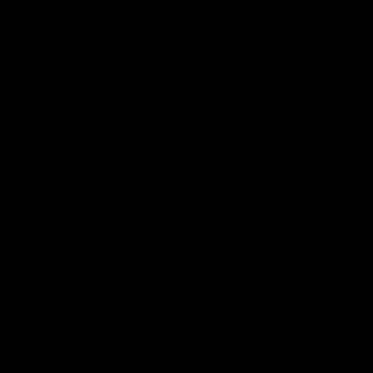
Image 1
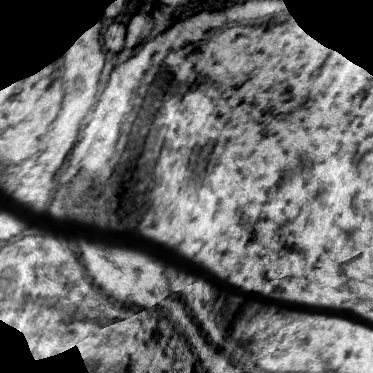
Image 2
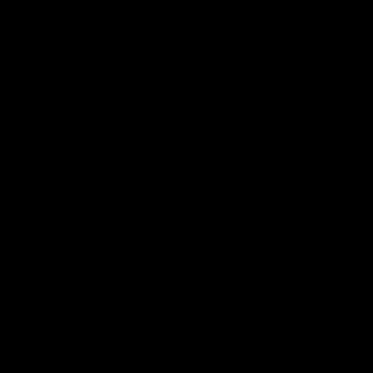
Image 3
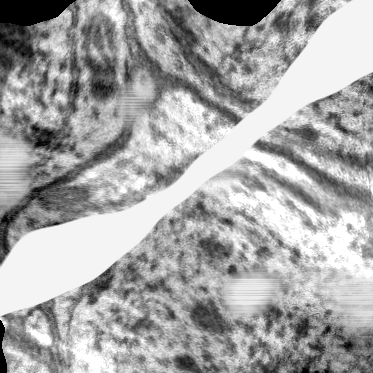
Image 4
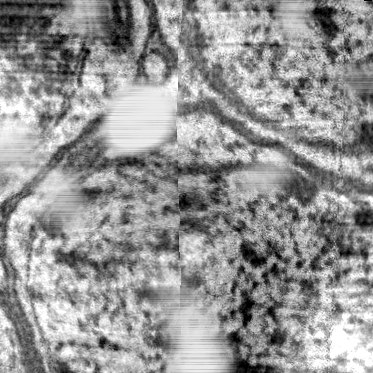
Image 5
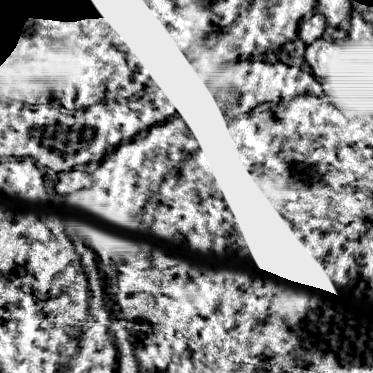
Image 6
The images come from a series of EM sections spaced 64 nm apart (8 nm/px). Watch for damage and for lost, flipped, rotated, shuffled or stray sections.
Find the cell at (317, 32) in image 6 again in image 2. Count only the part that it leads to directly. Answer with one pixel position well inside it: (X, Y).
(114, 36)

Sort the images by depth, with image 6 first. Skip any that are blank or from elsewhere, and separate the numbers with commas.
6, 4, 5, 2

